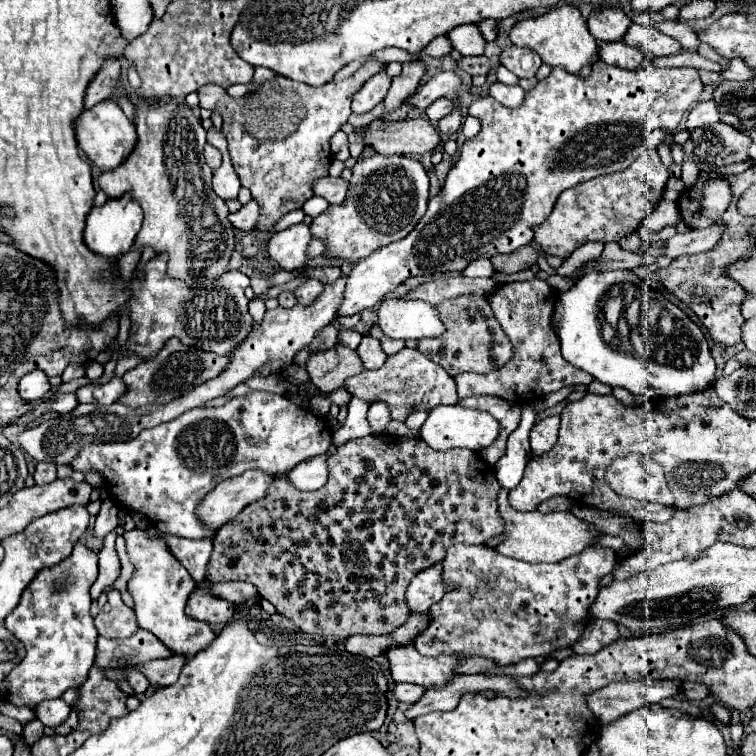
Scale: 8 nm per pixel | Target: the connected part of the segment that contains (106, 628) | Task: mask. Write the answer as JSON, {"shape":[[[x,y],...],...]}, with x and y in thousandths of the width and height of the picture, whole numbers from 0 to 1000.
{"shape":[[[156,780],[143,783],[143,802],[124,817],[124,825],[138,844],[167,844],[183,833],[177,807],[161,796]]]}

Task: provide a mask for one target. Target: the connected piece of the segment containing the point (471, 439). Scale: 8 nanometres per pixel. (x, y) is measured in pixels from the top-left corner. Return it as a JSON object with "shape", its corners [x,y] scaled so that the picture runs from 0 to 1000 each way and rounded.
{"shape":[[[577,537],[569,542],[563,558],[556,566],[556,579],[574,595],[598,595],[598,593],[619,593],[635,598],[646,593],[659,577],[659,558],[638,542],[601,537]]]}

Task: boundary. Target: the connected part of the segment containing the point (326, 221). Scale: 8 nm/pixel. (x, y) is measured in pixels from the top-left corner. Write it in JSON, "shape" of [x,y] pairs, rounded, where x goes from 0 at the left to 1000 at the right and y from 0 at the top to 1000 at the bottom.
{"shape":[[[497,201],[468,217],[455,267],[450,272],[434,272],[423,286],[418,286],[410,296],[410,307],[415,315],[429,320],[431,341],[474,347],[495,331],[537,315],[548,304],[563,280],[566,249],[566,230],[553,212]]]}

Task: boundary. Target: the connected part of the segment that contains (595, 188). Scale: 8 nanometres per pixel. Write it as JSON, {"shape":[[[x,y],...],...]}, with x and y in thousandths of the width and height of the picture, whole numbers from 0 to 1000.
{"shape":[[[860,196],[825,228],[794,233],[788,238],[770,241],[762,249],[746,251],[735,265],[730,283],[706,302],[706,320],[714,323],[720,336],[738,339],[743,344],[783,317],[817,320],[849,299],[854,286],[876,265],[884,235],[884,222],[876,217],[868,196]]]}

